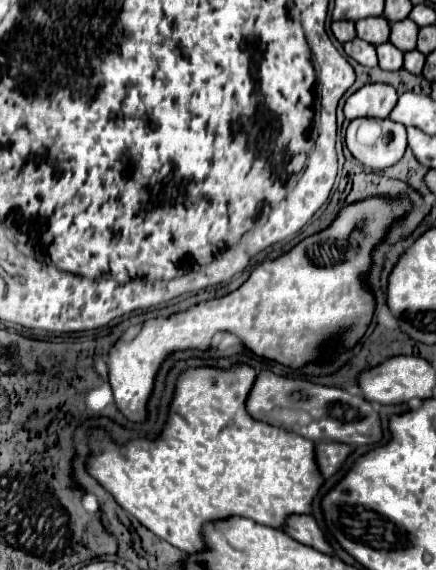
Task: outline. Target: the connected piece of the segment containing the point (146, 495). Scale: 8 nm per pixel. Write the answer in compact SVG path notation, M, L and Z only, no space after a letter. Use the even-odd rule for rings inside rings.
M237 366L231 372L215 368L187 370L177 386L169 424L157 440L131 440L125 446L117 446L105 430L91 432L93 454L87 462L89 474L145 528L187 554L207 550L203 538L203 526L207 522L243 516L283 530L281 526L285 526L291 514L311 514L313 500L325 482L317 468L315 442L285 428L253 420L247 414L245 402L255 378L257 372L251 366Z

